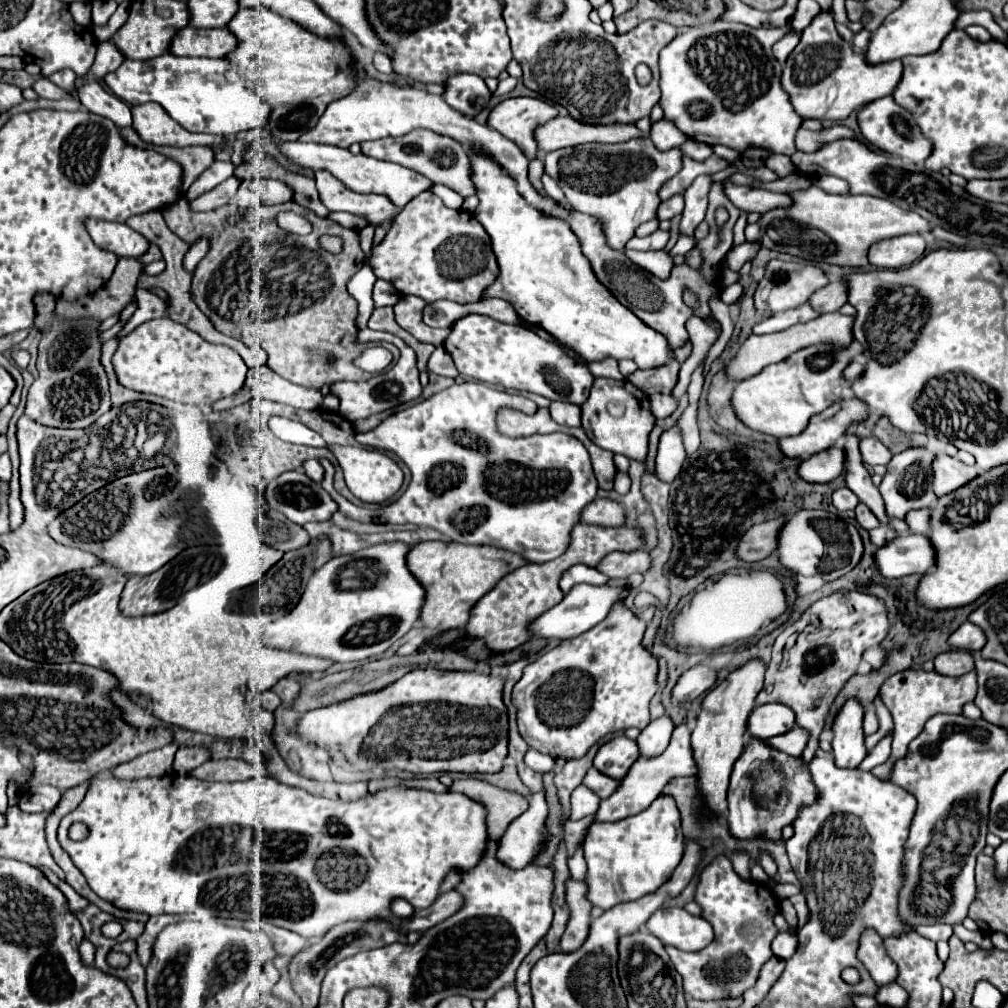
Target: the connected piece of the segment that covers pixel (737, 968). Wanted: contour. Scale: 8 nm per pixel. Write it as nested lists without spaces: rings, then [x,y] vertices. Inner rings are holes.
[[[727,857],[715,859],[701,873],[695,901],[703,907],[703,917],[713,925],[715,939],[697,953],[683,953],[667,947],[671,963],[683,977],[685,993],[699,1001],[719,1001],[741,997],[757,983],[763,963],[773,957],[771,941],[777,935],[773,917],[779,913],[779,899],[763,885],[743,881]],[[745,955],[745,957],[743,957]]]

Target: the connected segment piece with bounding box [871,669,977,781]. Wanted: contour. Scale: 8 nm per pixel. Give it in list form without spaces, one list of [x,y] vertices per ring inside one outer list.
[[[907,669],[899,675],[893,675],[891,679],[887,679],[879,691],[879,697],[883,701],[883,705],[891,711],[893,721],[895,721],[895,731],[893,731],[893,751],[891,757],[871,769],[871,773],[881,779],[887,781],[891,777],[893,771],[893,763],[897,759],[903,759],[907,755],[907,745],[923,731],[923,725],[929,717],[937,715],[937,713],[961,713],[963,705],[971,703],[975,699],[977,693],[977,679],[975,679],[975,671],[961,675],[961,677],[943,677],[935,671],[927,673],[923,669]]]

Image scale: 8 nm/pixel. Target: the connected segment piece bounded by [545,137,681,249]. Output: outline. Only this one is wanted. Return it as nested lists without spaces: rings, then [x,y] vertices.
[[[649,137],[617,145],[587,143],[545,155],[545,173],[557,181],[571,207],[603,219],[607,245],[615,249],[623,249],[641,223],[657,217],[657,207],[661,203],[659,189],[679,171],[681,149],[659,151]]]

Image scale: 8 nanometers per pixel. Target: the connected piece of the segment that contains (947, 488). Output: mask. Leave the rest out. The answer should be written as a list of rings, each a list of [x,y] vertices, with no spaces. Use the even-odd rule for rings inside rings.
[[[939,453],[939,459],[935,459],[935,479],[933,479],[933,491],[937,497],[943,497],[959,487],[963,487],[965,483],[969,483],[971,479],[975,479],[981,471],[977,467],[969,467],[965,463],[961,463],[955,457],[949,457],[945,453]]]

